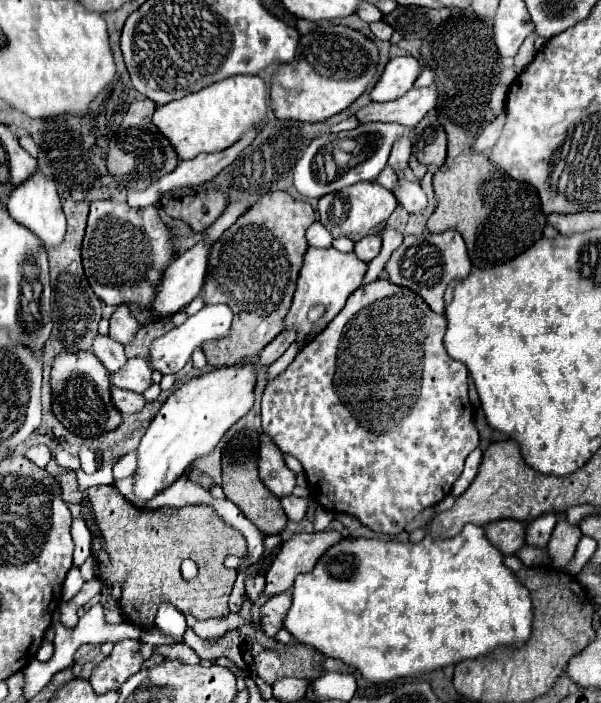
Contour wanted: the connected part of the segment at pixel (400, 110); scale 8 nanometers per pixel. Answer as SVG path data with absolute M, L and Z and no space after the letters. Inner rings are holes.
M426 86L420 90L412 88L398 100L382 102L382 104L372 102L360 108L358 112L354 112L354 118L360 124L396 122L406 128L414 128L422 120L422 116L426 116L426 112L436 106L436 100L438 100L438 90L434 86Z

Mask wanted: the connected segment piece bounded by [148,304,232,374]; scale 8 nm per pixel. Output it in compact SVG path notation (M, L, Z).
M222 304L204 306L200 312L196 312L194 316L190 316L182 326L170 330L168 334L156 338L150 344L148 366L152 370L162 372L162 374L176 374L176 372L180 372L184 368L184 364L188 362L188 358L192 358L194 348L202 346L202 342L206 342L206 340L226 336L226 332L230 332L230 324L232 324L232 312L230 312L230 308L226 308Z

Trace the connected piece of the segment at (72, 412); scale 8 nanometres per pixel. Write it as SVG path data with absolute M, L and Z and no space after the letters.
M60 352L54 358L50 372L52 388L52 412L74 434L88 438L120 426L120 412L110 404L110 378L102 362L90 352Z

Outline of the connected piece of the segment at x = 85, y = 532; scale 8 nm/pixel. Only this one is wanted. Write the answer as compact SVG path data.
M76 518L74 524L72 524L72 538L74 538L74 544L76 544L76 550L74 550L74 566L82 566L86 562L86 558L92 554L90 550L90 544L92 544L92 534L86 526L86 522L82 518Z

